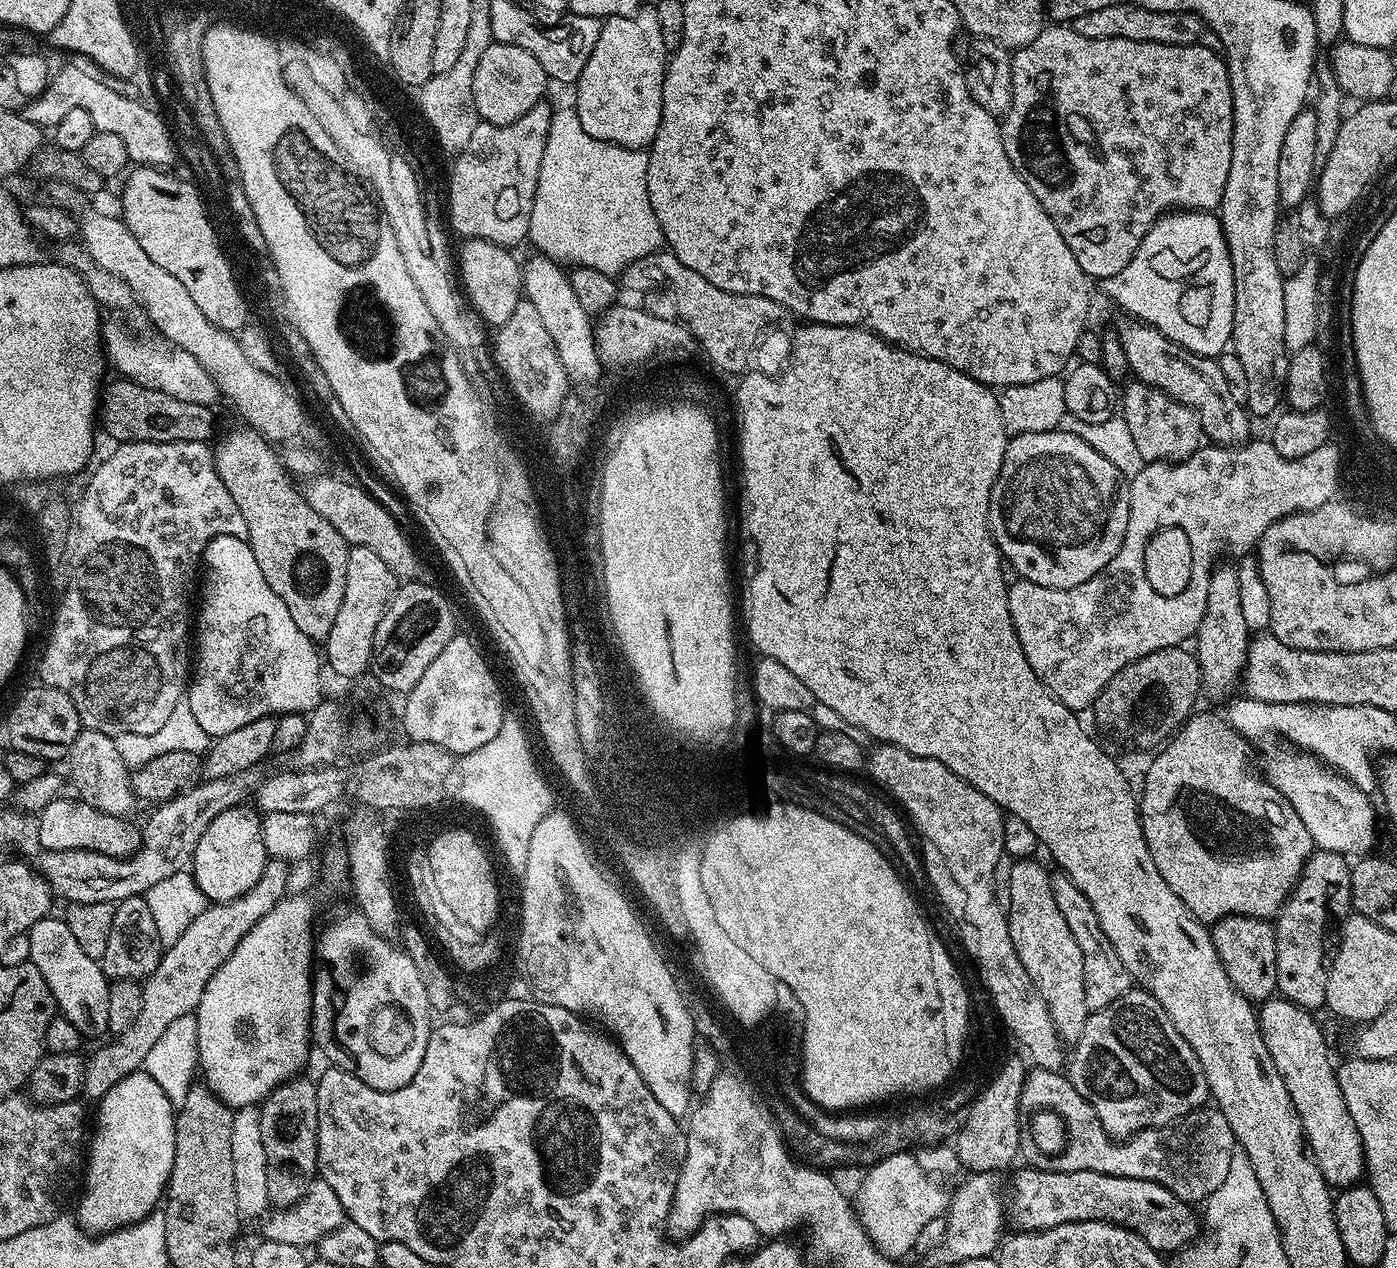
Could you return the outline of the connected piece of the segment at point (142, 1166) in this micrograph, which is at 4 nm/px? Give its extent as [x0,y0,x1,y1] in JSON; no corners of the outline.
[75,1070,176,1234]

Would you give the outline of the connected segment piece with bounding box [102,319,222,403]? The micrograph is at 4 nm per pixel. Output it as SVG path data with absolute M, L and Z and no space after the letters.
M105 319L102 324L102 352L108 355L108 360L117 368L119 375L126 380L142 387L153 388L184 402L196 403L198 400L221 399L219 388L206 374L206 370L186 350L169 346L163 339L139 340L130 329L116 320Z

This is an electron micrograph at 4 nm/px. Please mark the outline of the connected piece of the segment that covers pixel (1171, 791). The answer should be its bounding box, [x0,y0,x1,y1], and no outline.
[1138,714,1314,926]

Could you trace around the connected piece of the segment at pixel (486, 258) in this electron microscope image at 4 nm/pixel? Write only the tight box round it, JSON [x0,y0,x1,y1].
[458,239,522,326]

